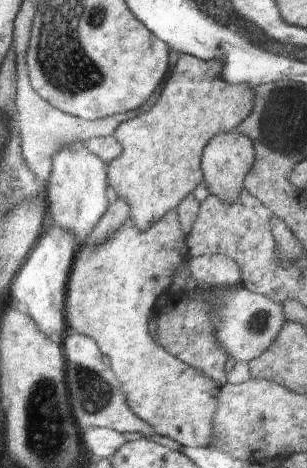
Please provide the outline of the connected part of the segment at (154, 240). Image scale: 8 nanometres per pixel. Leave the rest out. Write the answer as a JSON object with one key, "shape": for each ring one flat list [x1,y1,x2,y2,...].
{"shape":[[175,210,167,212,145,231,139,231,132,218,128,218,112,238,114,240,104,241,98,248,82,248,72,264,65,300,67,333,80,333,96,341,100,352,110,359,109,365,122,385,132,412,147,422,156,435,178,447,208,447,212,438,219,386,166,352,166,349,154,342,149,332,150,313,154,310,157,298,169,292,177,269,190,257,187,236,181,229,179,216]]}

